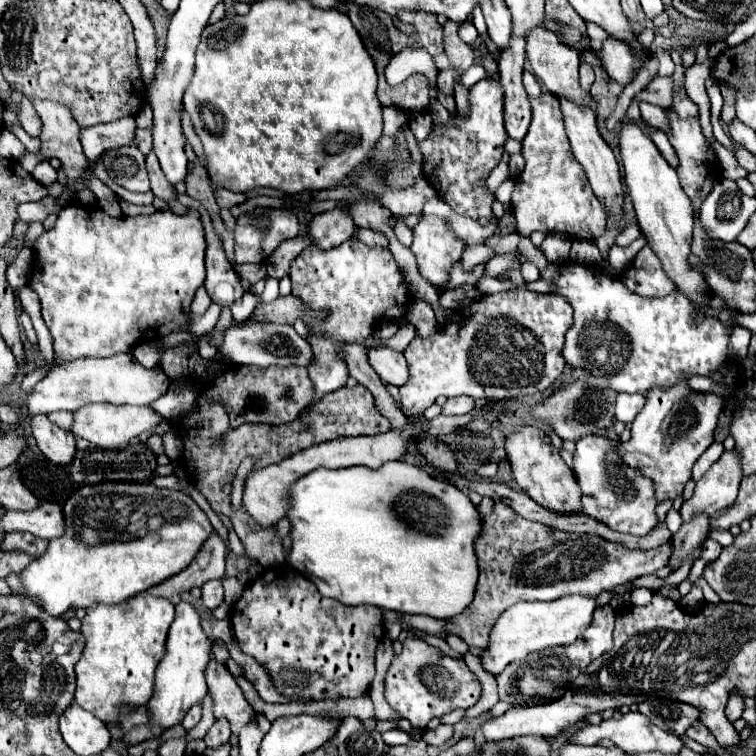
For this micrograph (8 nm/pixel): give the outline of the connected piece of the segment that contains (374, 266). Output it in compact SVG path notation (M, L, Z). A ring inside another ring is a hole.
M350 239L344 241L340 247L334 247L330 251L316 251L316 247L306 247L294 261L290 267L290 279L292 279L292 293L298 295L300 299L304 299L304 303L308 303L312 309L316 311L324 311L328 309L330 315L324 319L306 319L306 325L314 331L312 337L308 339L308 343L312 345L314 351L314 359L312 365L308 367L314 389L316 389L316 399L320 399L322 395L326 395L328 391L336 391L340 387L346 385L348 381L348 369L346 363L338 357L338 347L342 343L360 343L362 339L366 339L368 335L374 333L374 325L384 321L384 319L398 319L402 315L408 313L410 307L410 299L408 299L408 285L404 281L404 273L402 269L396 265L392 253L388 249L380 249L380 247L368 247L362 241ZM326 331L330 337L322 339L318 333Z

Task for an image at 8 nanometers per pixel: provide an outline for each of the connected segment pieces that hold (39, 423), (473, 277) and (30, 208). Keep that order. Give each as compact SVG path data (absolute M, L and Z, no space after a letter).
M46 415L32 417L32 435L44 457L56 465L68 465L76 453L74 435L68 435L54 425Z
M456 263L456 265L452 267L452 271L450 271L448 289L450 289L450 287L458 287L458 285L462 285L462 283L472 283L472 285L476 285L478 279L482 277L482 273L484 273L484 265L476 265L472 271L464 271L464 269L460 267L460 263Z
M46 197L46 199L40 199L36 203L22 203L18 207L20 219L26 221L26 223L34 223L34 221L42 223L50 213L58 215L58 211L60 211L60 207L58 207L54 197Z

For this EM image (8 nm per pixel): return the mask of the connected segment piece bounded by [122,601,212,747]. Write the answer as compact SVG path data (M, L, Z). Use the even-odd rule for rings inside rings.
M186 601L176 605L176 617L174 623L170 625L168 631L168 643L166 643L166 655L160 661L158 669L156 669L156 685L154 685L154 693L150 697L148 711L152 711L152 723L156 723L156 727L160 727L160 731L156 731L156 735L152 735L152 731L148 731L148 727L136 727L136 731L128 731L128 735L122 735L122 741L126 747L130 745L138 745L144 743L152 737L160 737L166 729L182 723L184 715L188 713L188 709L196 703L202 703L202 699L206 697L208 689L206 689L206 679L204 679L204 669L210 661L210 649L212 643L206 637L206 633L200 627L200 617L194 611L194 607Z

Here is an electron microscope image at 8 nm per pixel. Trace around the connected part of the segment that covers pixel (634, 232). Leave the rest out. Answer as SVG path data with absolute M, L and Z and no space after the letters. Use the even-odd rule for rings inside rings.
M636 218L628 227L626 227L616 238L615 244L621 247L628 246L632 241L641 235L639 225L637 226Z

